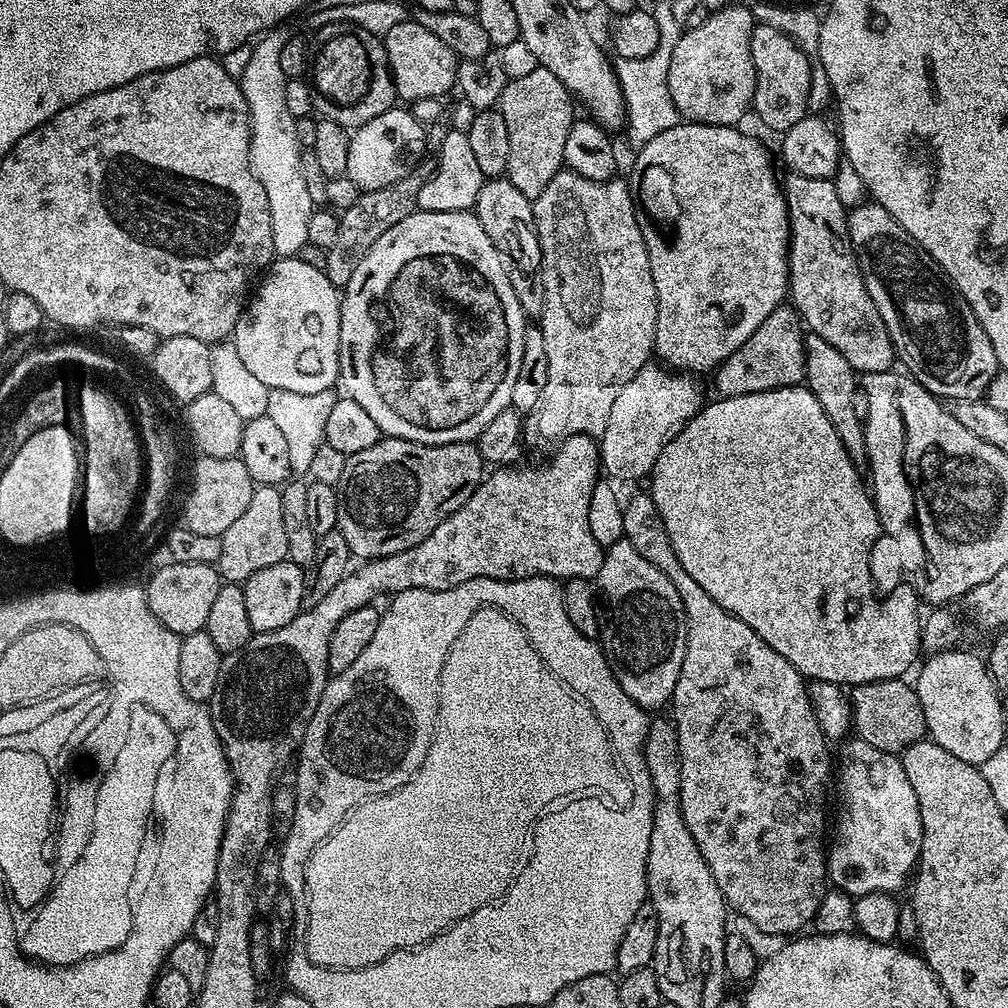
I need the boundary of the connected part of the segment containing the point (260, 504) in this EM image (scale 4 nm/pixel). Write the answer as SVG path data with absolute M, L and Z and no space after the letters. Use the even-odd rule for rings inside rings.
M253 487L250 503L244 513L219 537L222 542L222 554L214 567L220 573L221 581L229 584L243 585L244 581L250 578L250 574L258 574L258 570L266 570L266 566L274 566L288 559L280 488Z

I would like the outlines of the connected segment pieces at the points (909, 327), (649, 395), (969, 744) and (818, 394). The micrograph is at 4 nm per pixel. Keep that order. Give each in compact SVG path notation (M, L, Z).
M863 202L848 212L848 237L866 282L866 290L890 334L899 363L904 363L903 367L910 375L937 398L948 402L981 399L996 373L1001 371L1001 366L974 310L970 310L962 294L953 288L951 280L937 266L936 260L919 248L910 234L906 234L906 230L894 222L888 211L875 202Z
M649 362L622 386L618 398L614 398L610 422L598 440L603 471L613 481L637 482L651 477L662 446L676 437L701 407L700 390L692 380L695 379L691 375Z
M949 650L946 652L934 652L927 657L924 665L919 665L915 673L914 687L918 698L922 702L922 714L926 718L928 727L927 735L942 750L954 754L954 758L962 758L962 762L970 762L981 766L991 755L999 753L1005 747L1004 743L1004 716L1006 709L1000 705L1000 693L996 690L996 684L992 680L992 674L983 659L980 660L972 652L960 652L961 650Z
M805 335L804 357L804 384L812 391L814 398L818 398L818 406L826 410L826 418L830 418L830 426L842 438L842 446L846 446L846 454L850 454L850 462L861 470L868 467L868 451L866 450L866 434L864 433L864 421L858 418L854 411L854 394L858 390L858 373L852 369L850 362L826 342L826 338Z

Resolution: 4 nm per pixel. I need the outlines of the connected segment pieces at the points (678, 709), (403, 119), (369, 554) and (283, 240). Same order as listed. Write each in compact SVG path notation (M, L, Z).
M637 491L635 495L623 501L624 539L630 542L630 546L634 546L634 550L638 550L638 554L642 554L642 558L646 558L646 562L654 562L654 566L658 566L658 570L662 570L662 574L666 574L666 578L674 582L682 598L688 627L686 658L682 658L682 670L678 674L678 682L674 686L670 701L670 716L676 726L680 751L680 805L684 821L694 842L698 842L698 850L702 850L702 858L706 858L706 866L710 866L710 874L714 874L714 882L718 882L718 890L722 890L727 907L736 916L750 918L751 922L768 934L788 938L793 934L803 933L813 923L829 883L826 840L820 835L824 832L824 803L828 800L828 784L830 788L830 777L834 772L833 757L832 760L828 757L830 742L822 734L818 718L814 718L814 710L808 697L808 684L800 671L790 662L786 662L782 654L778 654L778 650L762 642L762 638L758 638L758 634L754 634L754 630L750 630L746 622L718 606L718 602L714 602L714 598L710 598L710 594L706 594L706 590L702 590L702 586L698 586L698 582L694 582L694 578L690 578L690 574L682 570L682 566L676 561L674 546L670 546L670 538L664 533L663 524L656 522L659 521L660 514L654 498L647 491Z
M393 106L378 118L370 118L361 128L350 135L350 154L346 161L346 174L361 192L382 190L402 178L417 164L421 163L424 152L425 125L416 120L407 107Z
M397 436L381 438L367 450L358 450L358 454L343 461L344 469L340 472L338 483L338 522L337 529L346 538L351 555L361 560L377 560L410 546L418 546L454 510L458 510L478 490L481 480L486 475L486 465L475 443L462 444L419 444L403 440Z
M277 26L261 35L252 44L250 63L246 70L238 77L240 89L246 98L246 106L250 114L250 126L252 137L250 138L250 162L252 172L262 182L262 190L266 190L266 202L270 202L270 230L274 230L274 250L280 258L292 258L301 250L304 243L308 242L307 228L310 226L310 214L314 205L310 194L306 191L306 182L302 178L301 146L298 142L298 130L296 129L297 117L290 114L286 106L286 77L278 66L278 54L282 54L282 46L286 46L290 32L287 27Z

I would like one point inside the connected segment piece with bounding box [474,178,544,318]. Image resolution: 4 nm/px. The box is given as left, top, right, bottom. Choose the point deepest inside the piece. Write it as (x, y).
(502, 210)

